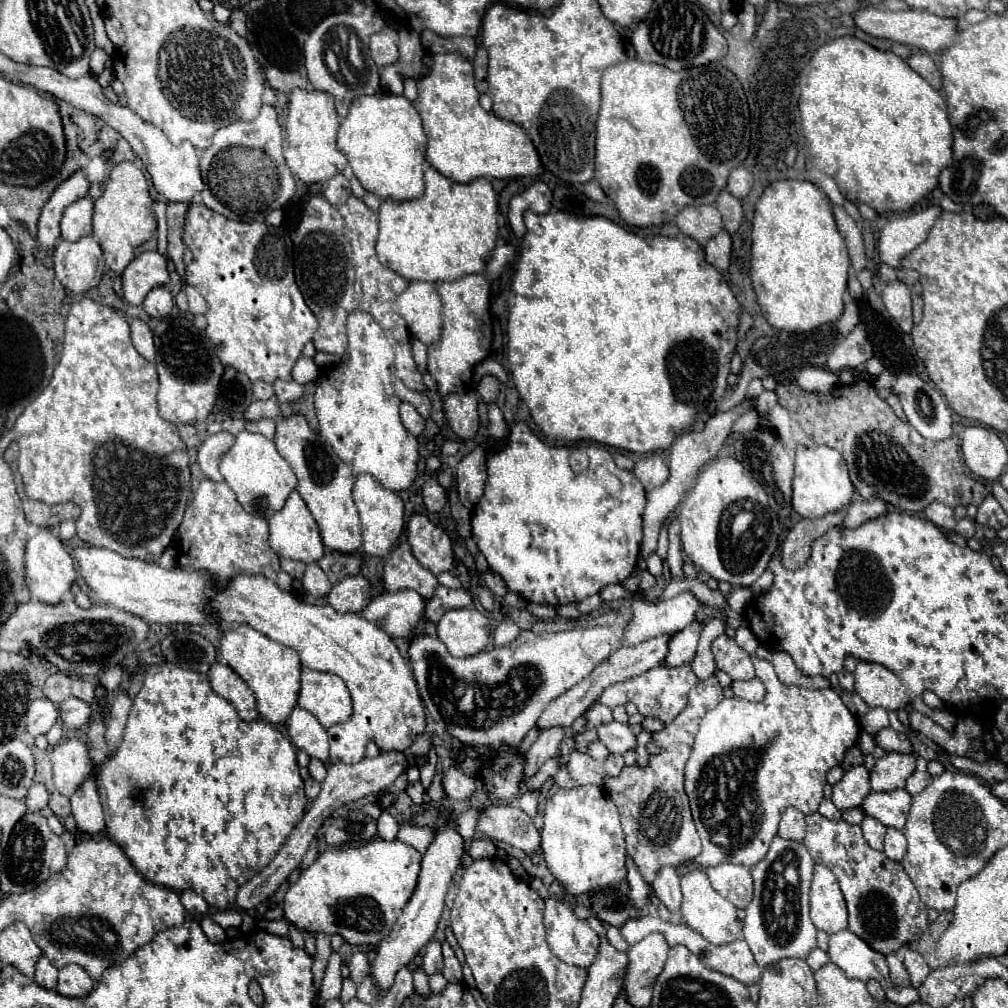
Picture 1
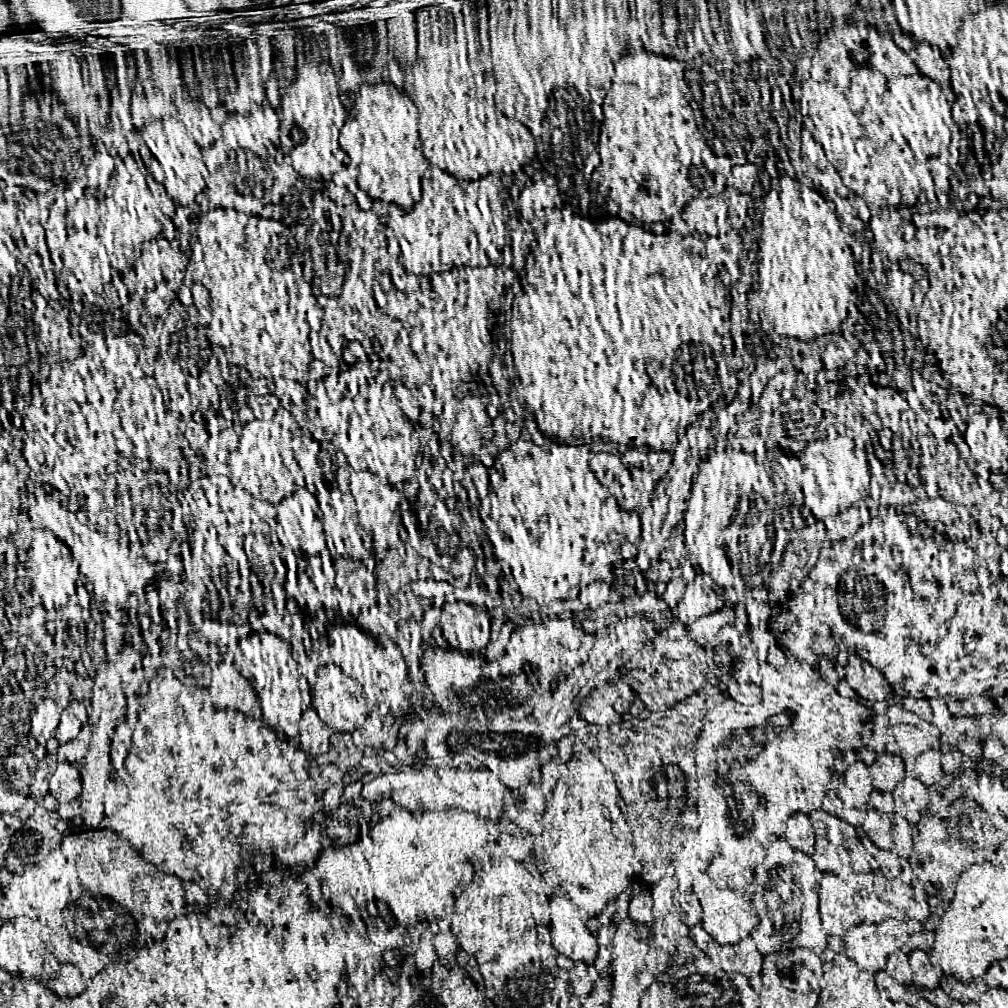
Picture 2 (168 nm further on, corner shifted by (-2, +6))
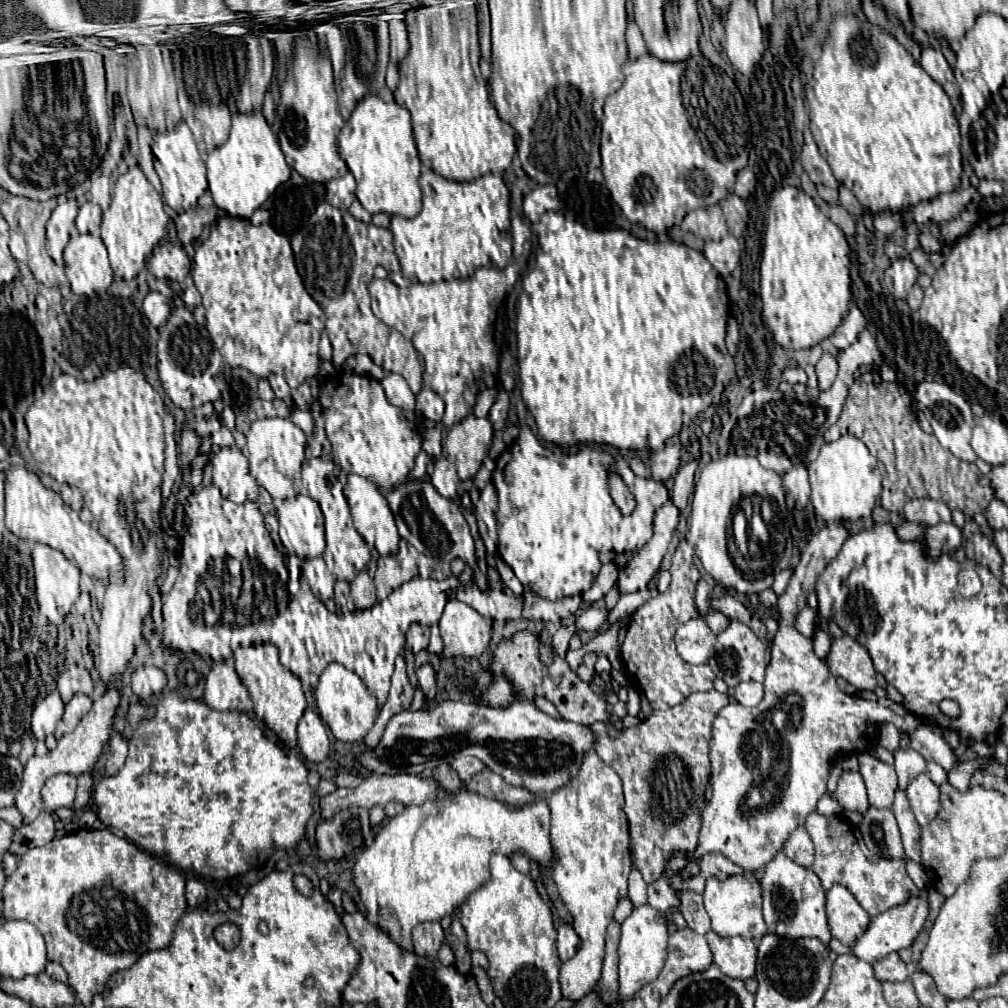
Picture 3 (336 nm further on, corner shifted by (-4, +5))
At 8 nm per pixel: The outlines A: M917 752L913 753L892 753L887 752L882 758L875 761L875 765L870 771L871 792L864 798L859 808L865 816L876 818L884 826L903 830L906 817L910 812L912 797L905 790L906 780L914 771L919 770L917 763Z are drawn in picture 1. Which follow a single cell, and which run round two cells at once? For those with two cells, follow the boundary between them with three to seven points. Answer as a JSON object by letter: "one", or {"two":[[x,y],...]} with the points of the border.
{"A":{"two":[[904,789],[887,791],[871,791]]}}

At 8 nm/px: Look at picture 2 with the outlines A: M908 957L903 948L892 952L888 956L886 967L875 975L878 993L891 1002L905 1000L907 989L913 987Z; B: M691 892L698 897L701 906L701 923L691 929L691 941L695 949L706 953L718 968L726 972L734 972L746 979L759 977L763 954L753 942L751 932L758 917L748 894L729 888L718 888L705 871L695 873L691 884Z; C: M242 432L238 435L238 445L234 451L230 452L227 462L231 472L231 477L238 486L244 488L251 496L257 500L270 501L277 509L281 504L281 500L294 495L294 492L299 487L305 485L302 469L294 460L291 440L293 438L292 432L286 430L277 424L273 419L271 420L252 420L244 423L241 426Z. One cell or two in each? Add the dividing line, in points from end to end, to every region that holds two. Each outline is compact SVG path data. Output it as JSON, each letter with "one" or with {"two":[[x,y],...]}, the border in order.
{"A":{"two":[[882,969],[895,980],[907,988]]},"B":{"two":[[701,923],[701,927],[711,937],[723,944],[733,943],[748,934],[750,935]]},"C":"one"}

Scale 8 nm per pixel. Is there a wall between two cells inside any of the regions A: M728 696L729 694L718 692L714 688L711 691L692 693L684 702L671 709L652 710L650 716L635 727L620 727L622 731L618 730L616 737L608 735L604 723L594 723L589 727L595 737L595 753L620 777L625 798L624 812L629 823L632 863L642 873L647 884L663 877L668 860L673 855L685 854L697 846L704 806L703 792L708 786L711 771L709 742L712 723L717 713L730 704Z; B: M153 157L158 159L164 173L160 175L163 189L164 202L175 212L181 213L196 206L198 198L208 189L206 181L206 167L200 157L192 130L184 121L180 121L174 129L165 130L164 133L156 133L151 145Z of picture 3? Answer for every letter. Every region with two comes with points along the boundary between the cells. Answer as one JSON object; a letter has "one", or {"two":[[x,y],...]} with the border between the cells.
{"A":"one","B":"one"}

